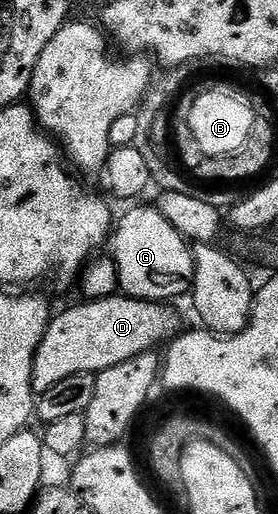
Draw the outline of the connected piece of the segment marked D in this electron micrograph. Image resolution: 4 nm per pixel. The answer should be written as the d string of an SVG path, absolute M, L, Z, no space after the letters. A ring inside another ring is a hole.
M115 293L104 299L81 301L77 307L68 307L49 323L34 357L32 388L38 393L74 377L78 373L96 375L130 357L147 351L156 351L161 345L175 340L181 334L180 315L167 302L131 299Z

